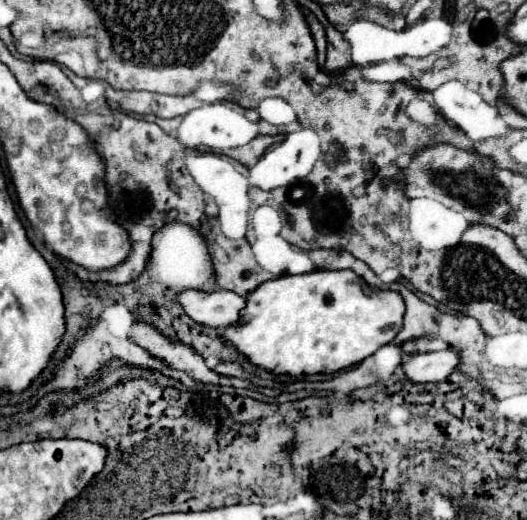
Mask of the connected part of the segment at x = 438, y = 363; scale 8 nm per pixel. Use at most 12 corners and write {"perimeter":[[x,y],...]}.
{"perimeter":[[451,349],[403,353],[409,381],[443,381],[457,367]]}

